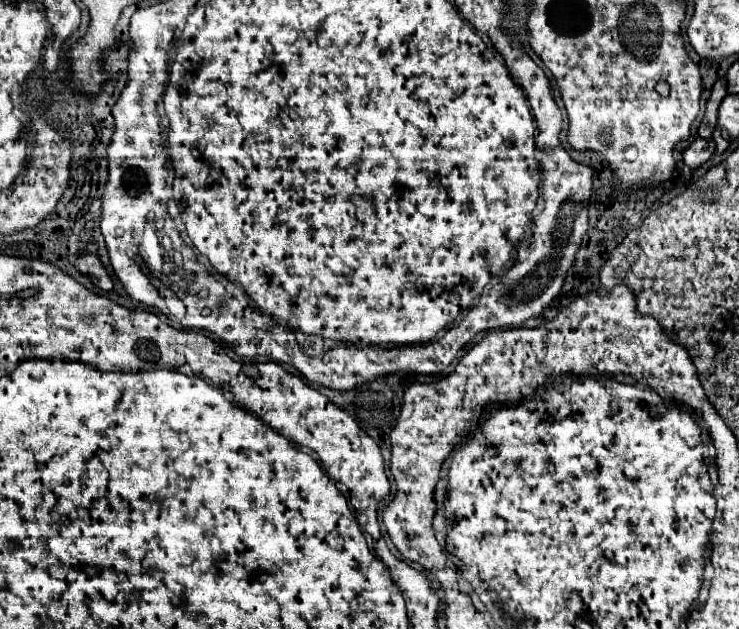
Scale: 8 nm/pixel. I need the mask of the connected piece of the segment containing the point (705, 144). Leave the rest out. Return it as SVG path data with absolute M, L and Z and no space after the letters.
M694 139L692 145L688 149L682 151L682 159L690 169L698 169L700 165L704 165L710 155L714 153L714 141L704 141L704 139Z

